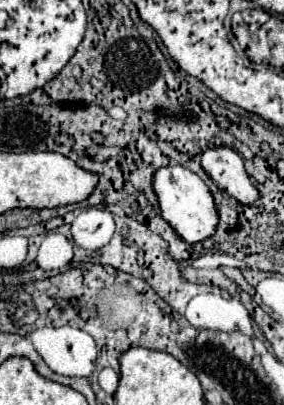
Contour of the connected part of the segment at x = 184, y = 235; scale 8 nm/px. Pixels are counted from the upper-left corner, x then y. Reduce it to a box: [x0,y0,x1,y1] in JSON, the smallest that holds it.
[153,165,219,243]

